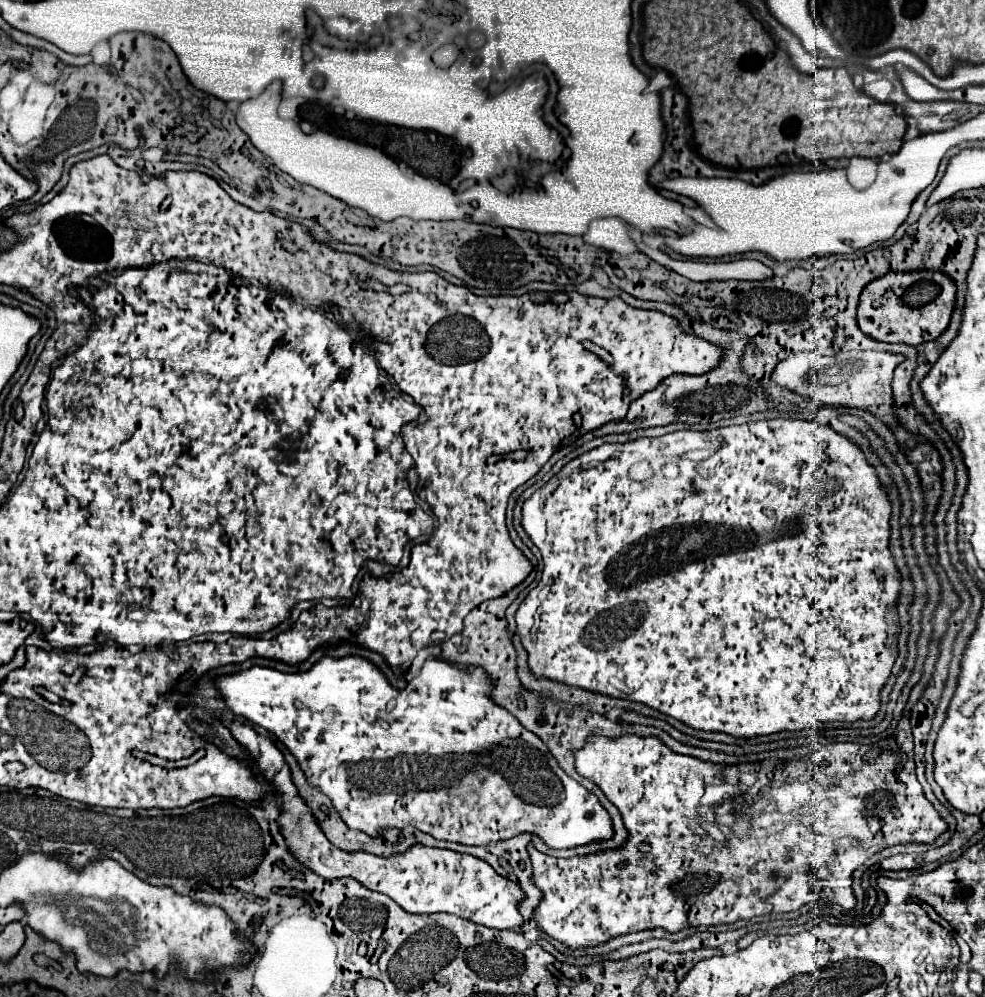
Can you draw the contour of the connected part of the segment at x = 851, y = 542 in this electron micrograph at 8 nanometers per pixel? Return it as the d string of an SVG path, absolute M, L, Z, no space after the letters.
M769 419L769 421L755 421L745 425L733 425L733 427L721 427L713 431L675 431L663 437L655 439L637 439L629 443L605 443L573 461L569 461L557 475L555 475L555 489L535 491L525 503L523 503L523 519L521 525L529 539L539 547L543 555L543 575L539 585L529 593L527 601L517 609L515 621L517 621L517 633L521 637L521 643L527 651L527 667L529 671L541 679L551 679L557 683L565 683L569 687L587 689L593 693L601 693L615 699L629 699L643 703L651 709L657 709L659 713L665 713L669 717L679 719L681 723L691 723L691 727L705 729L705 731L723 731L727 735L737 738L754 738L781 731L801 731L809 727L817 727L817 723L827 721L865 721L873 719L879 711L879 699L881 689L885 687L893 663L899 655L897 651L897 639L899 639L899 627L897 627L897 599L899 599L899 571L893 561L893 555L889 551L889 519L891 519L891 503L887 497L887 491L883 489L875 467L867 461L865 453L857 443L853 443L849 437L835 433L827 425L819 425L817 421L801 421L801 419Z

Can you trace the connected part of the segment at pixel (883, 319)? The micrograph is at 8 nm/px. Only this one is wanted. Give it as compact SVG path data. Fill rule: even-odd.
M941 271L887 273L871 281L861 293L859 327L863 333L885 343L921 345L935 341L947 327L955 309L957 287Z

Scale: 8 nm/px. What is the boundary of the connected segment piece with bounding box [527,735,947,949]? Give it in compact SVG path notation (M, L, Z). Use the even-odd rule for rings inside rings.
M623 735L617 739L605 739L605 737L593 737L587 741L587 745L575 753L575 767L577 771L591 779L603 793L605 797L621 811L623 823L629 831L627 843L623 849L611 850L608 853L597 853L587 857L574 856L568 858L568 863L559 863L559 859L549 857L539 853L533 845L529 845L529 855L531 855L531 863L533 863L533 881L537 883L537 887L543 891L543 901L539 903L537 911L535 911L535 921L537 925L553 939L561 941L563 945L575 949L575 947L589 947L589 945L597 945L597 943L605 943L615 935L623 935L623 933L633 933L633 931L645 931L645 929L657 929L663 927L669 933L681 931L685 927L697 927L697 925L721 925L721 923L735 923L739 919L751 919L755 915L763 915L763 913L787 913L787 911L795 911L805 903L826 903L838 904L845 909L853 909L855 907L855 895L851 889L851 875L853 871L863 865L869 855L873 857L875 853L879 853L881 849L885 849L897 844L905 843L933 843L941 833L947 831L947 823L941 819L941 815L935 811L935 807L925 799L923 795L923 787L917 781L915 775L915 761L913 757L889 757L889 755L881 755L883 749L881 745L857 745L857 743L829 743L827 747L821 747L817 753L813 753L809 759L793 759L793 761L761 761L761 763L753 763L753 765L711 765L707 761L695 759L695 757L687 757L687 755L677 755L671 749L667 749L657 737L637 737L637 735ZM741 775L751 775L751 795L753 802L744 804L741 811L733 813L733 825L721 825L719 829L727 835L727 841L723 843L707 843L703 837L705 835L695 835L689 833L687 829L691 829L691 815L689 811L697 813L700 809L700 801L704 795L705 787L715 783L715 781L725 781L725 783L733 783L739 785L741 783ZM651 829L651 835L645 835L643 831Z

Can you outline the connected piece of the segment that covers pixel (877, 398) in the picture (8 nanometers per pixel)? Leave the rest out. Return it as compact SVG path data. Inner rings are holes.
M801 351L789 355L775 367L771 377L777 385L819 399L829 405L843 405L855 409L867 409L881 419L895 419L893 413L893 371L899 363L905 361L905 355L887 353L887 351L845 351L831 357L823 357L811 351Z

